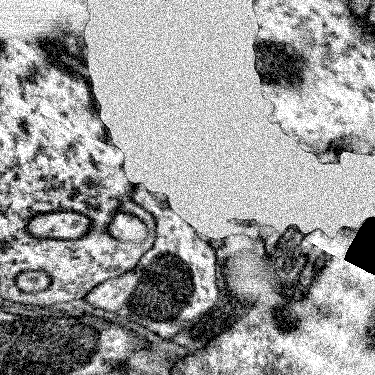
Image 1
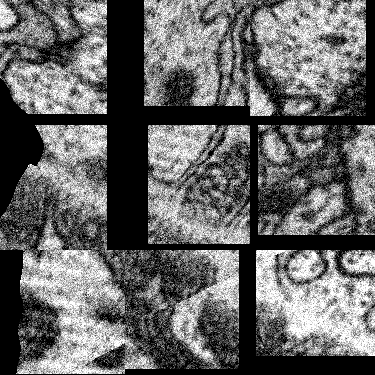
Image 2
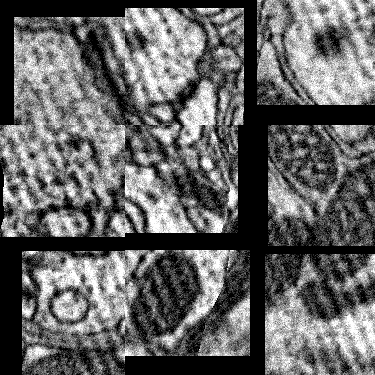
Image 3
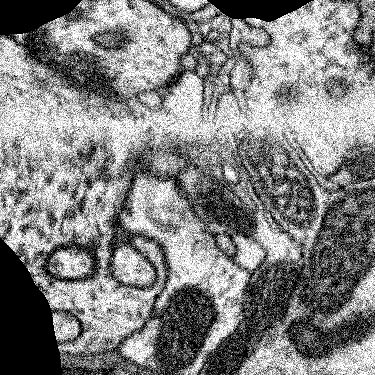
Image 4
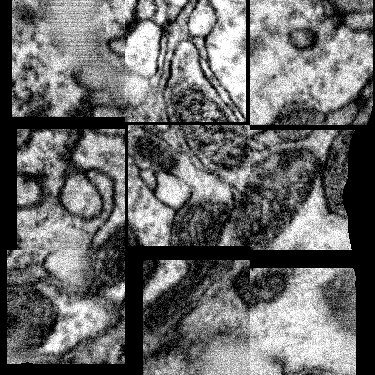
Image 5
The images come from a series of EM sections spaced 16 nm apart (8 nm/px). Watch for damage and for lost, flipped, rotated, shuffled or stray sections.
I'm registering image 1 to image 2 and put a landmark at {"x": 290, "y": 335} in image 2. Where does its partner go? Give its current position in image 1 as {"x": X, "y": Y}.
{"x": 123, "y": 303}

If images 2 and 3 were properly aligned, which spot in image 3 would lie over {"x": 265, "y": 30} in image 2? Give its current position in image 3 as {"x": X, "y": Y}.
{"x": 192, "y": 45}

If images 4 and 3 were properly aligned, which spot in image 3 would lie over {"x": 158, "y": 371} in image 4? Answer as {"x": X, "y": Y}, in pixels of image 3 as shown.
{"x": 134, "y": 332}

